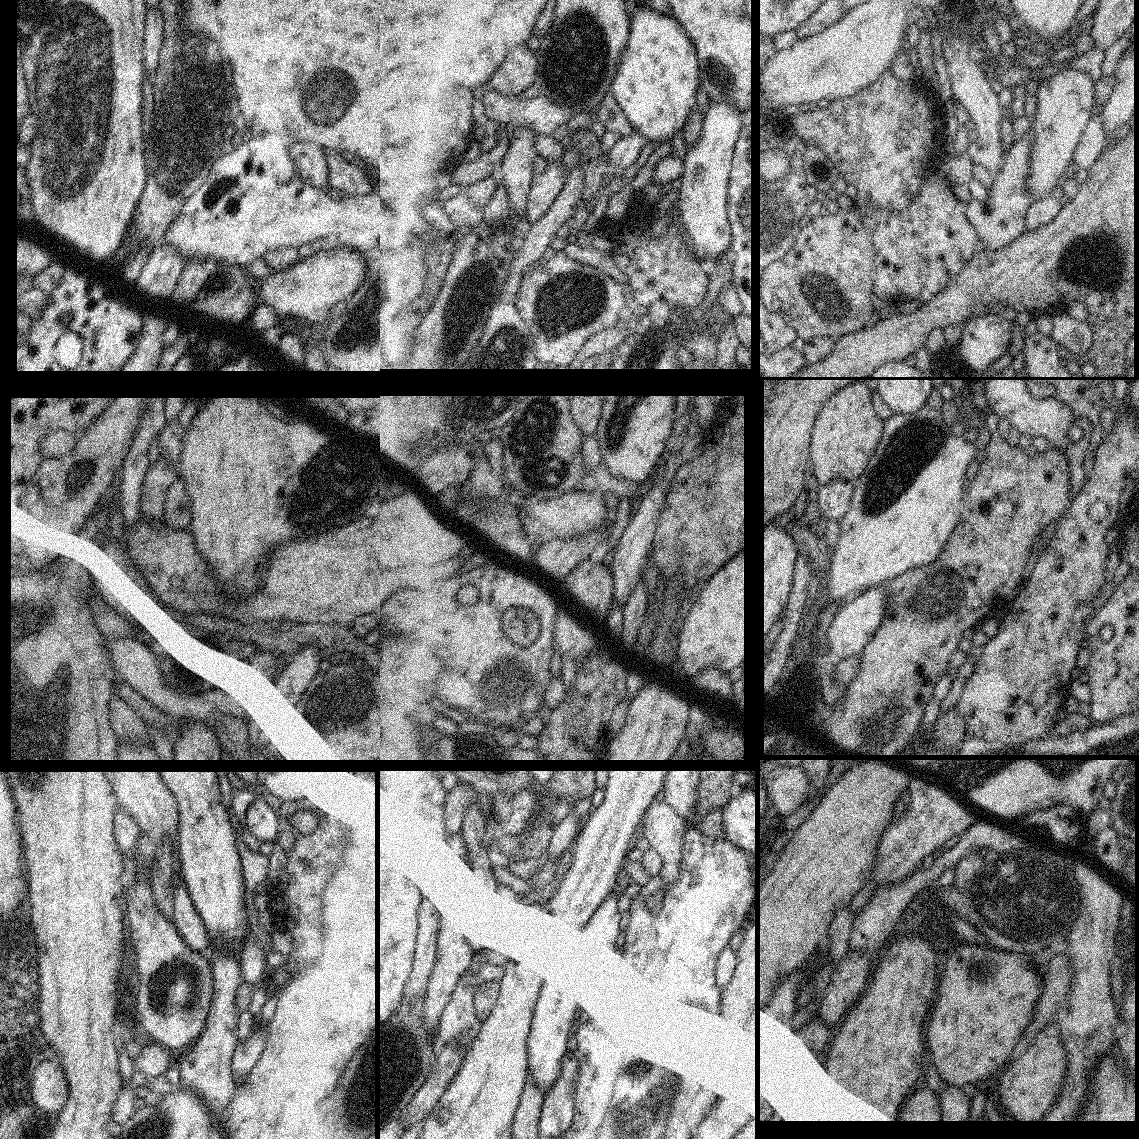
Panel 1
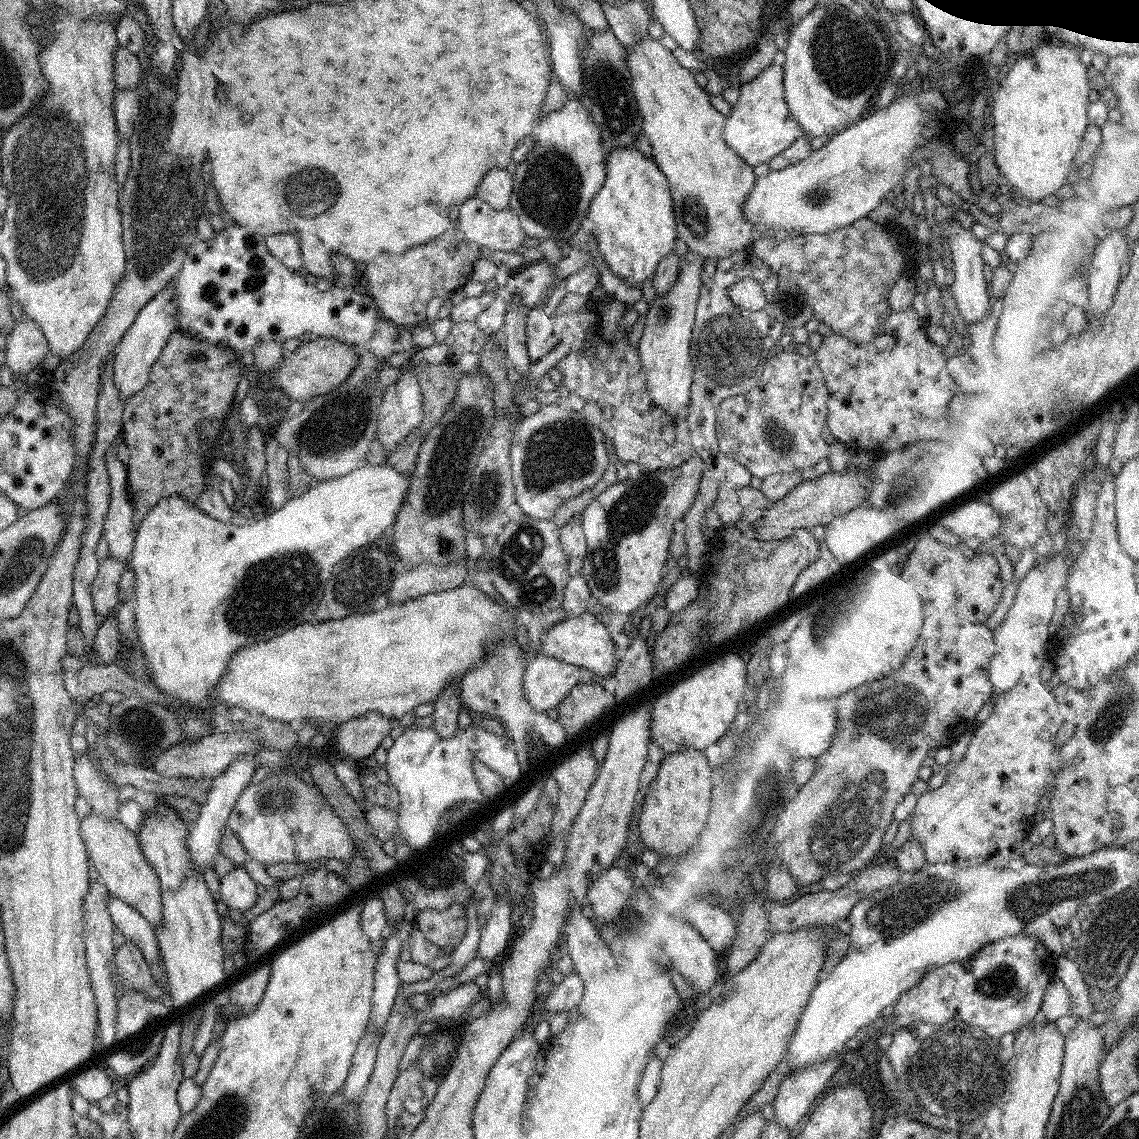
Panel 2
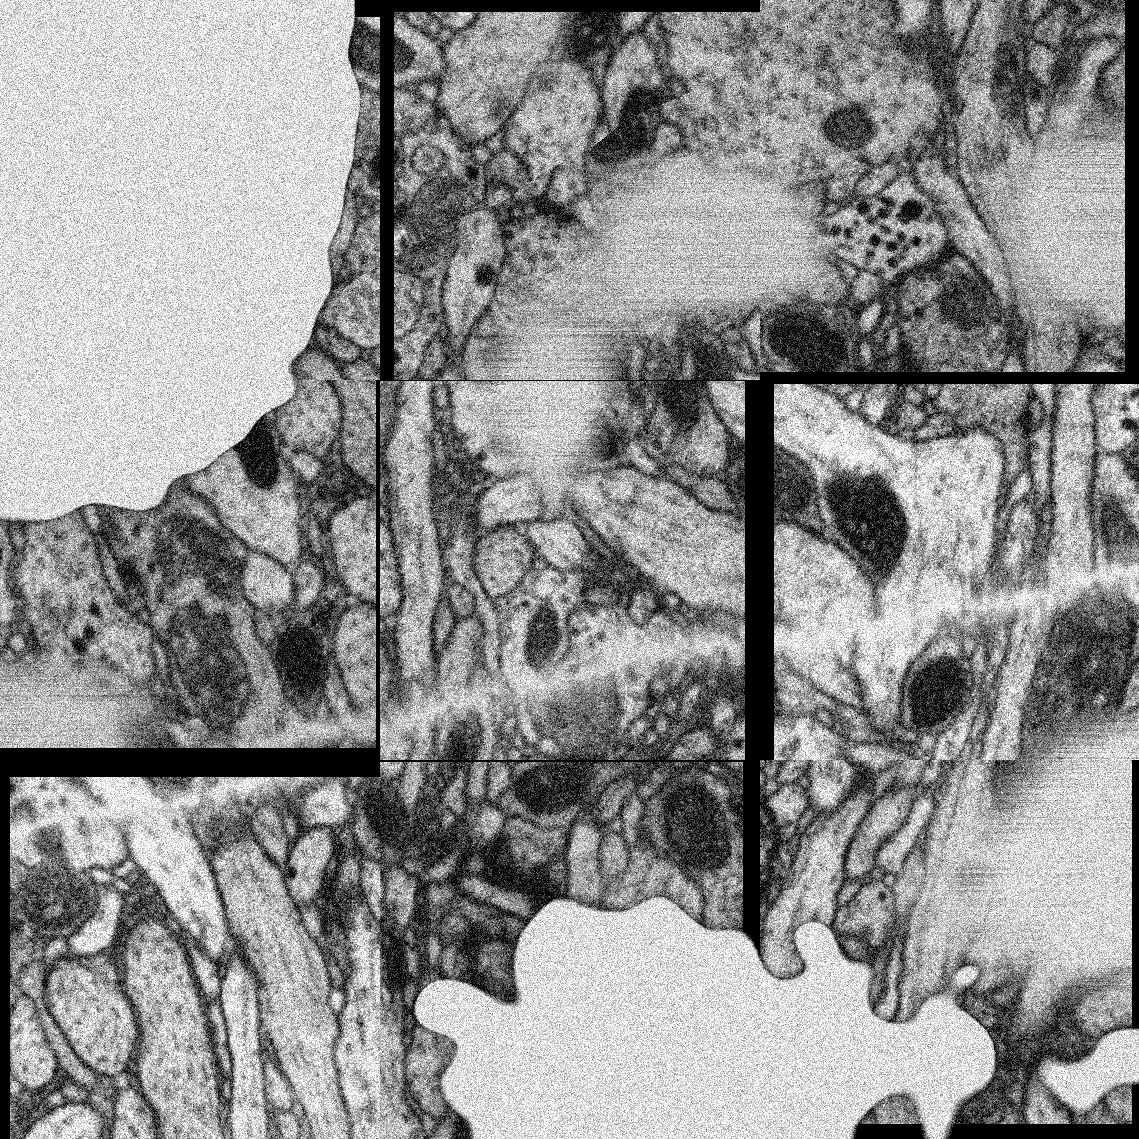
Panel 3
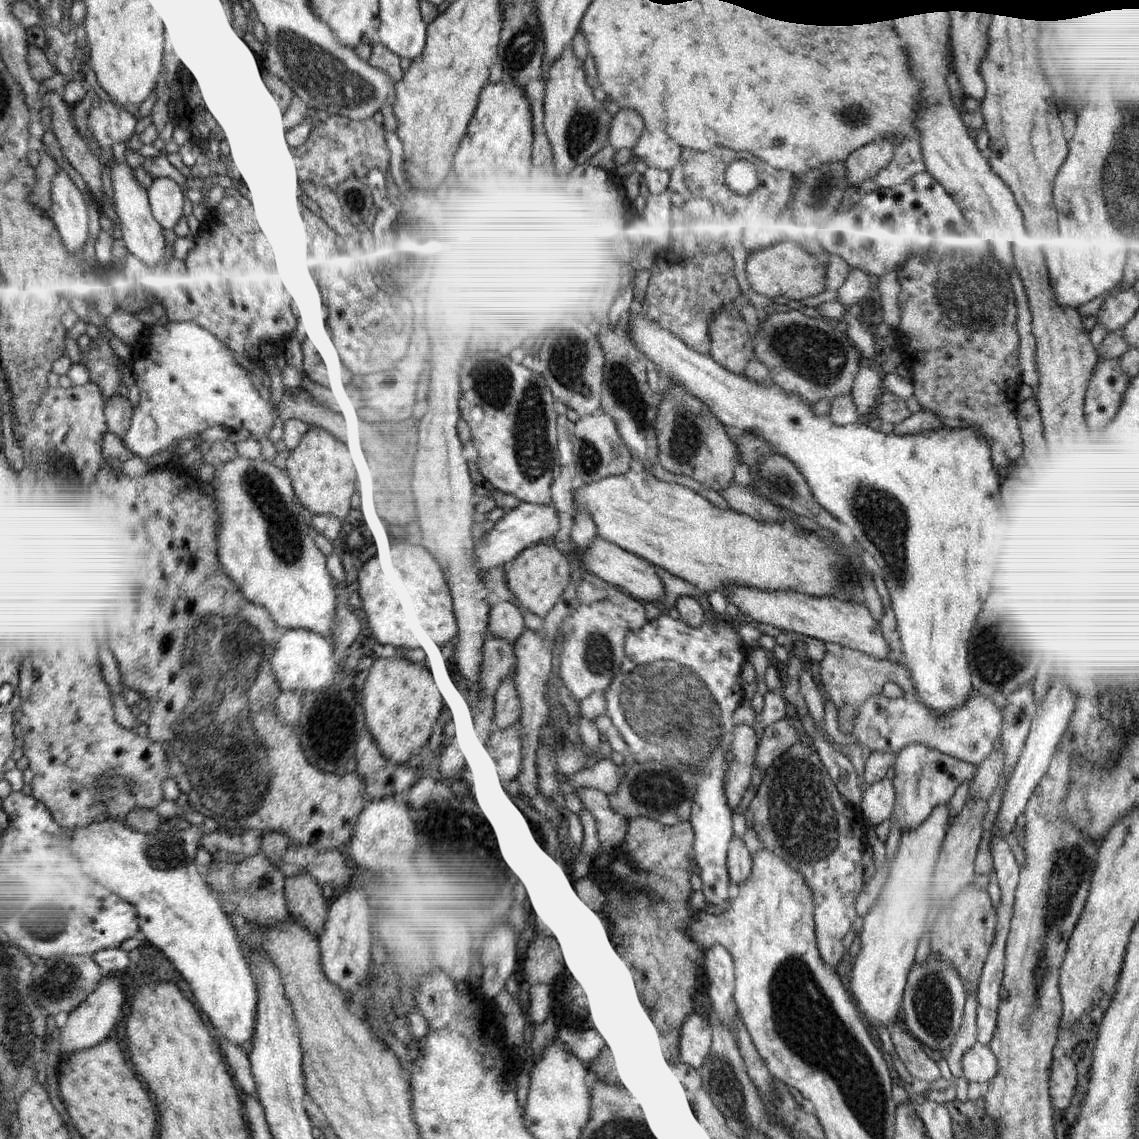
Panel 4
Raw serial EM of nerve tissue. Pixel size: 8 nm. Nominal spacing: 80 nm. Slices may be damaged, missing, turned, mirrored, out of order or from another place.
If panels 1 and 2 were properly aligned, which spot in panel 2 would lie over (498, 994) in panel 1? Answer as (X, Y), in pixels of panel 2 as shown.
(450, 1063)

